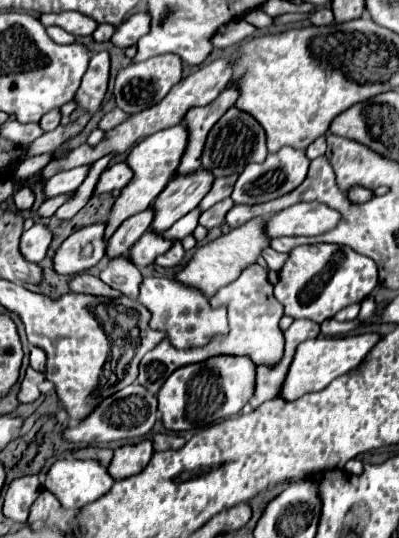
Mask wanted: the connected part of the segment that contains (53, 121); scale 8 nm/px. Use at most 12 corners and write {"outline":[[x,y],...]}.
{"outline":[[53,109],[41,118],[39,124],[45,132],[57,128],[60,117],[54,118],[51,113],[61,113]]}

